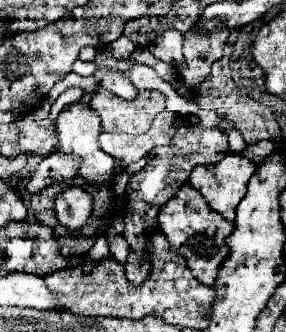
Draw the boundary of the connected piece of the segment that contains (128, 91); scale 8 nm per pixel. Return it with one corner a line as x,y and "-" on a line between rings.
116,71
106,73
104,79
102,79
102,83
100,83
100,87
110,89
114,95
118,95
118,97
122,97
122,99
126,99
126,101
138,97
138,93
140,93
140,91
130,83
130,79
128,79
124,73
116,73

